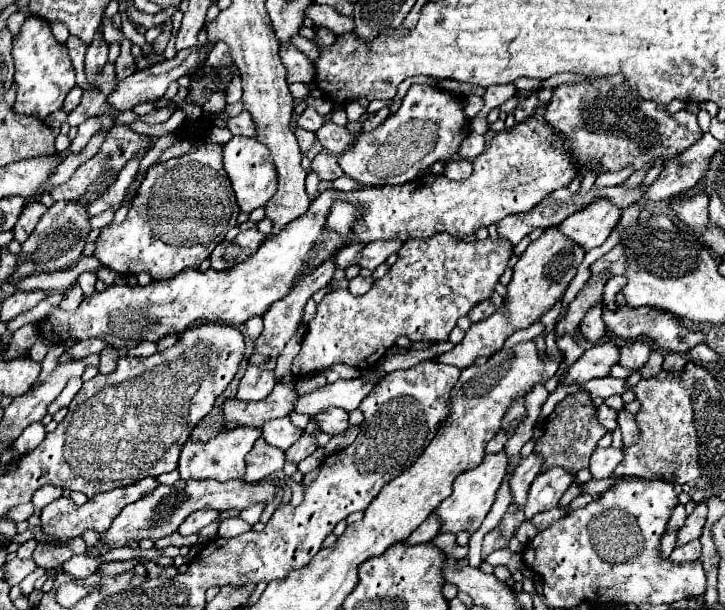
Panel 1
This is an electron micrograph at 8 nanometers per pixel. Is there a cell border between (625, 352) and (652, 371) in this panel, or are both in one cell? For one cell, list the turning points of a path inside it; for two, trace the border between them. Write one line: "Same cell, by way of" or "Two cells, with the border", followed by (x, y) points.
Two cells, with the border (639, 371), (648, 362), (651, 352), (653, 352), (654, 349)

